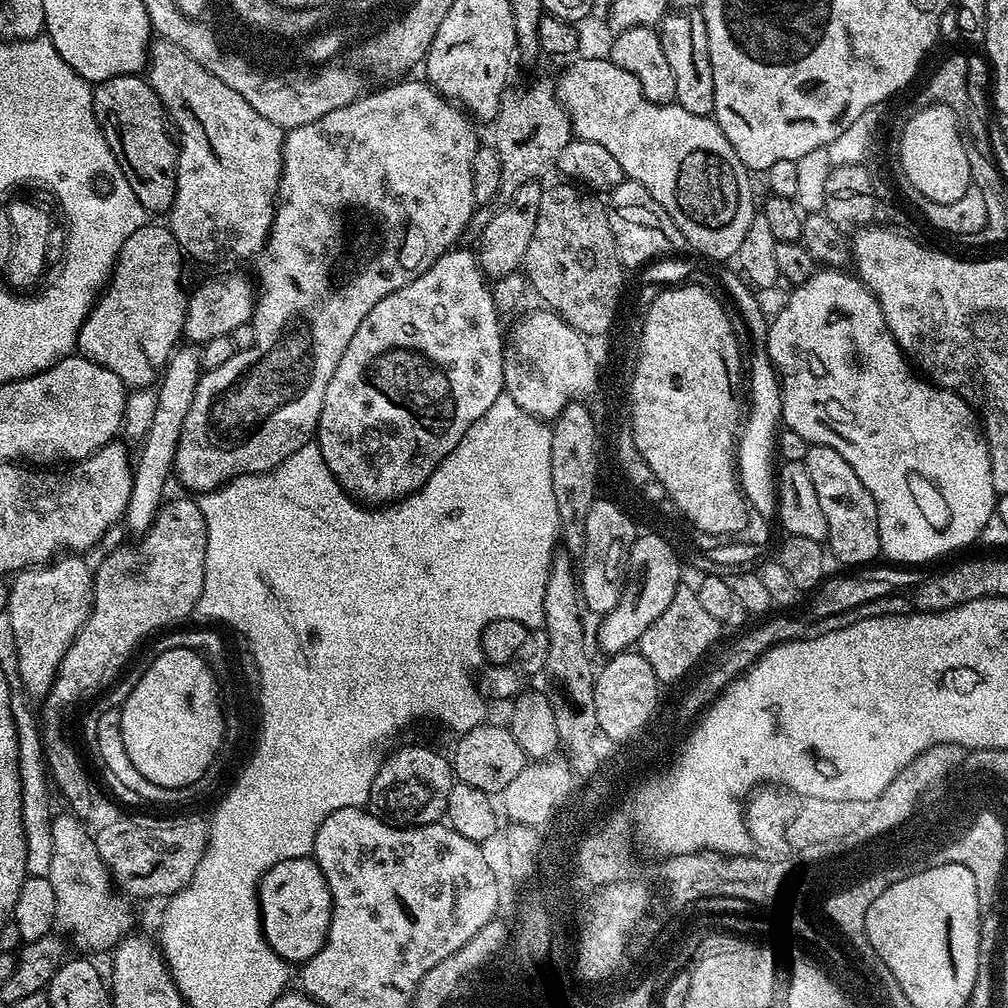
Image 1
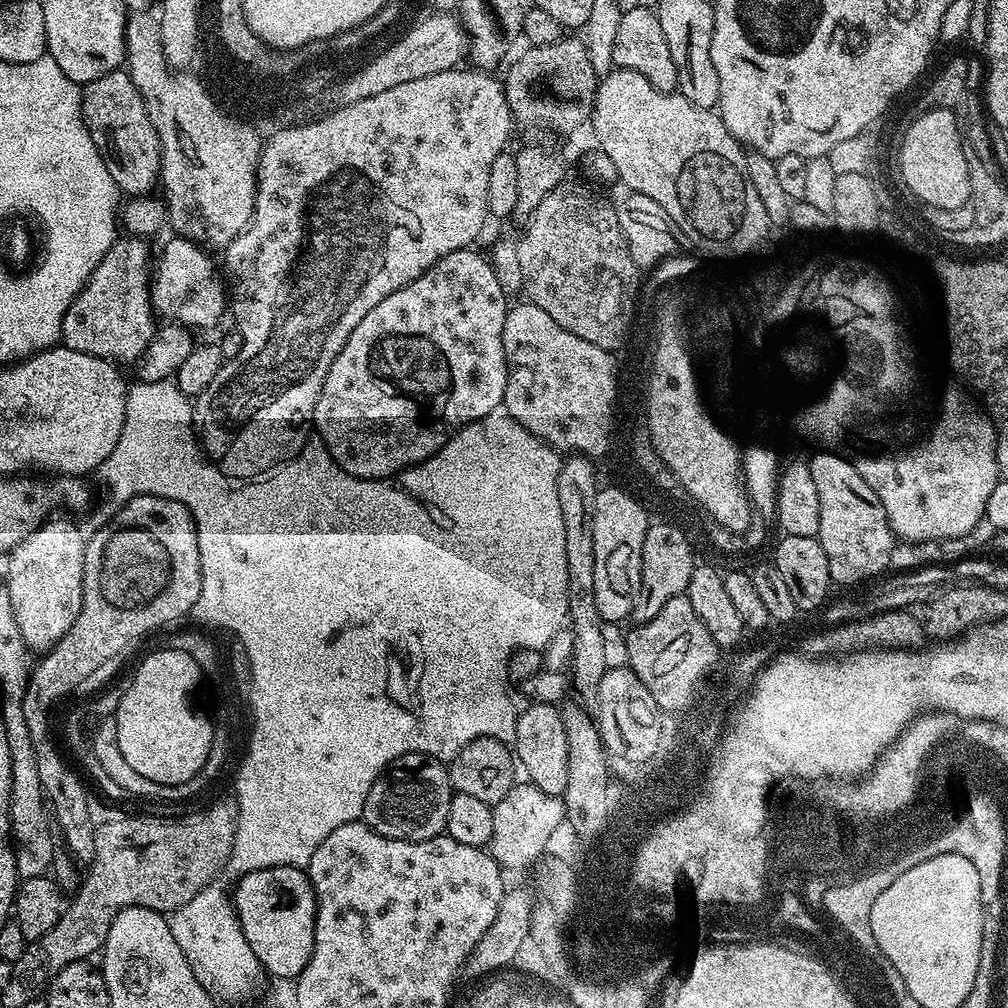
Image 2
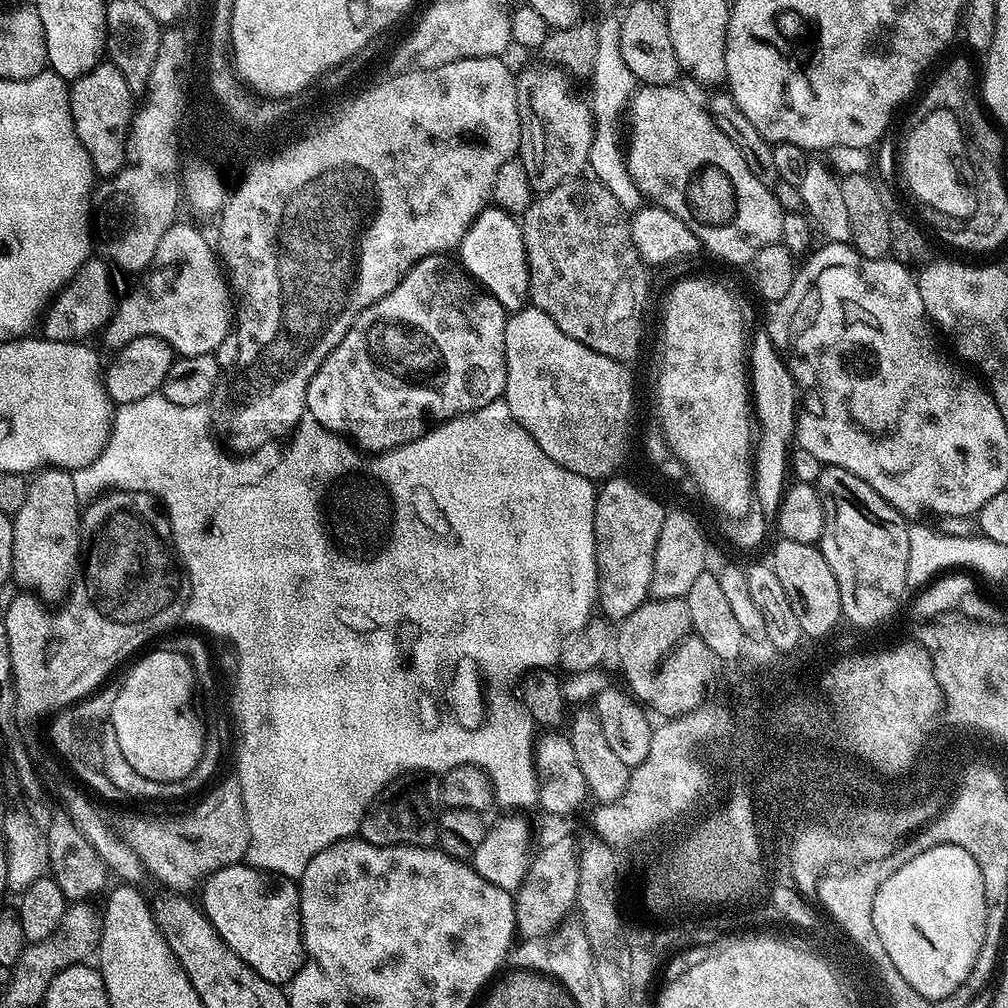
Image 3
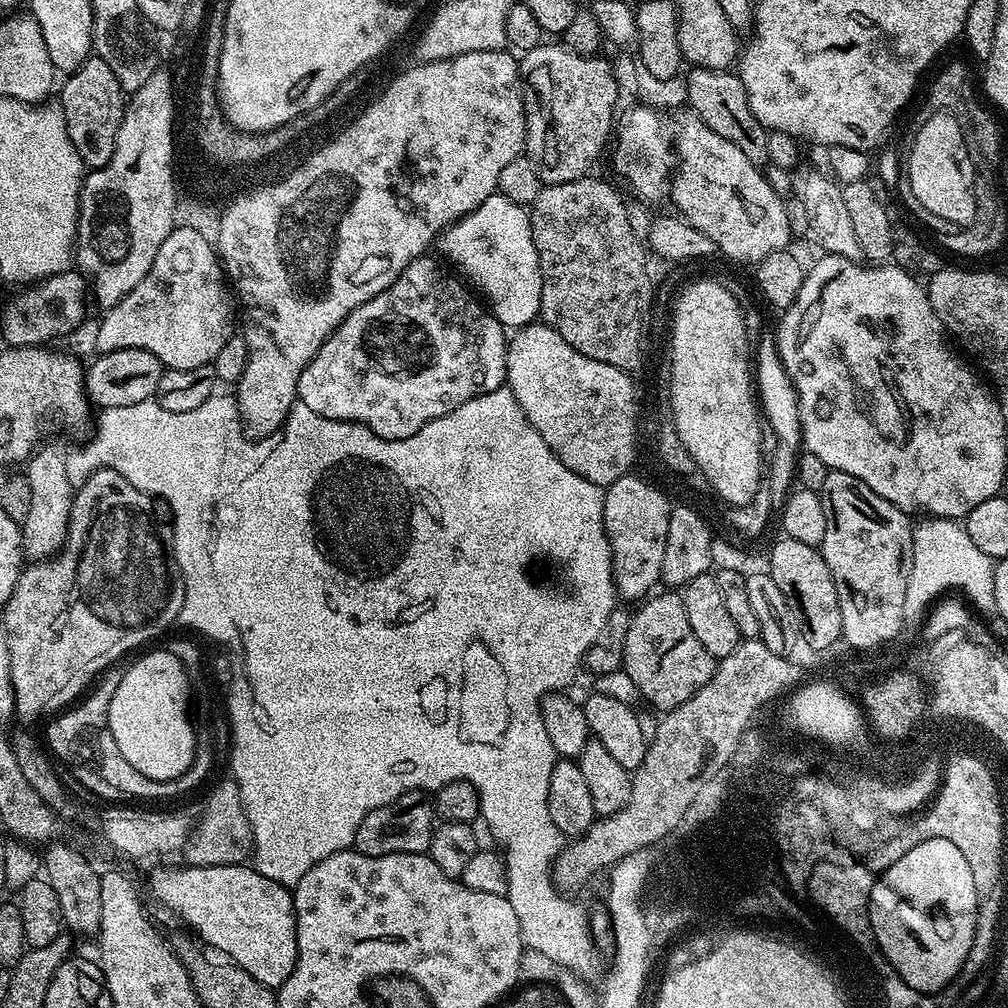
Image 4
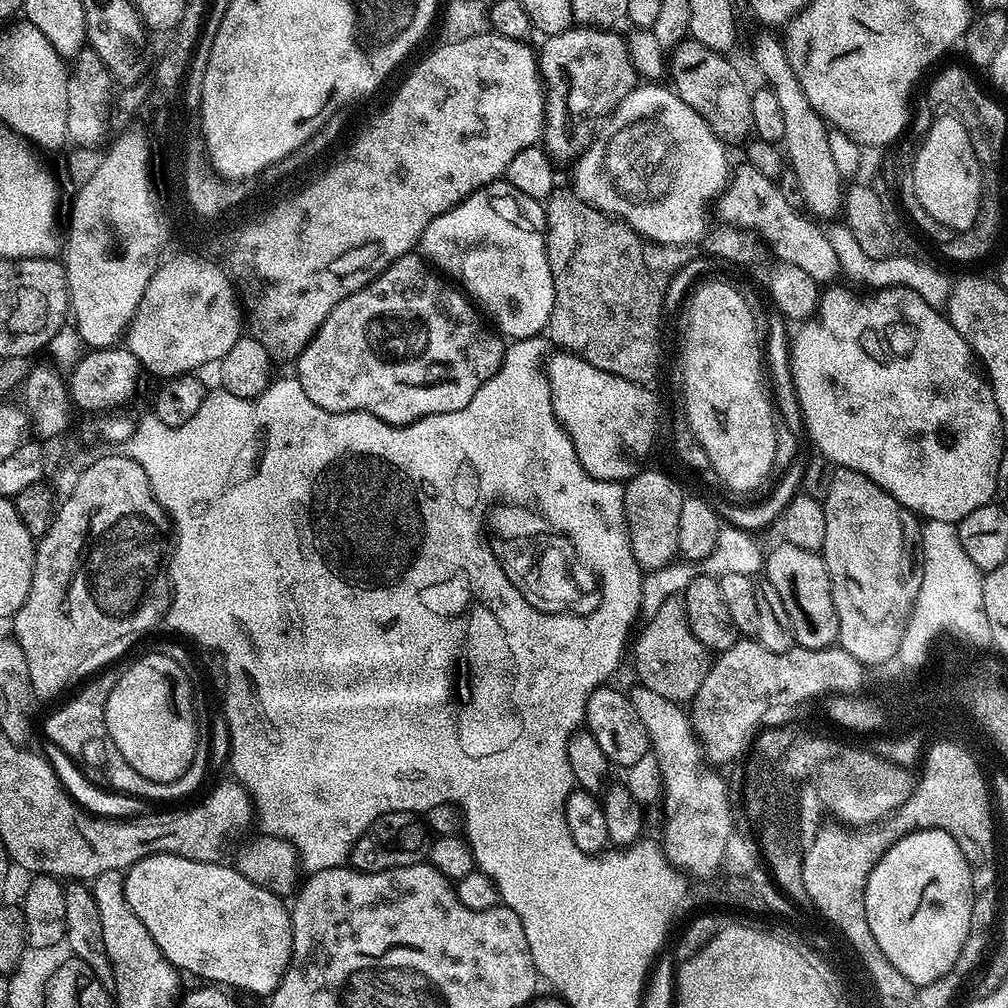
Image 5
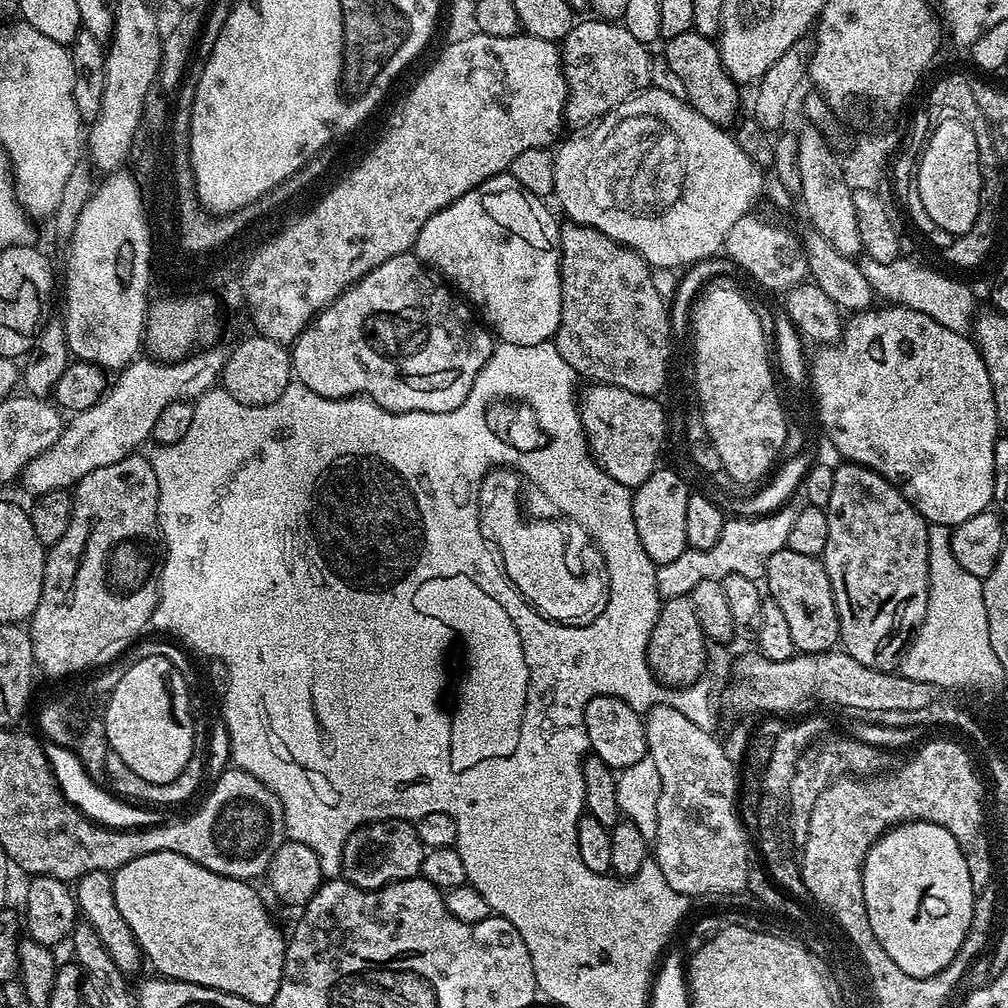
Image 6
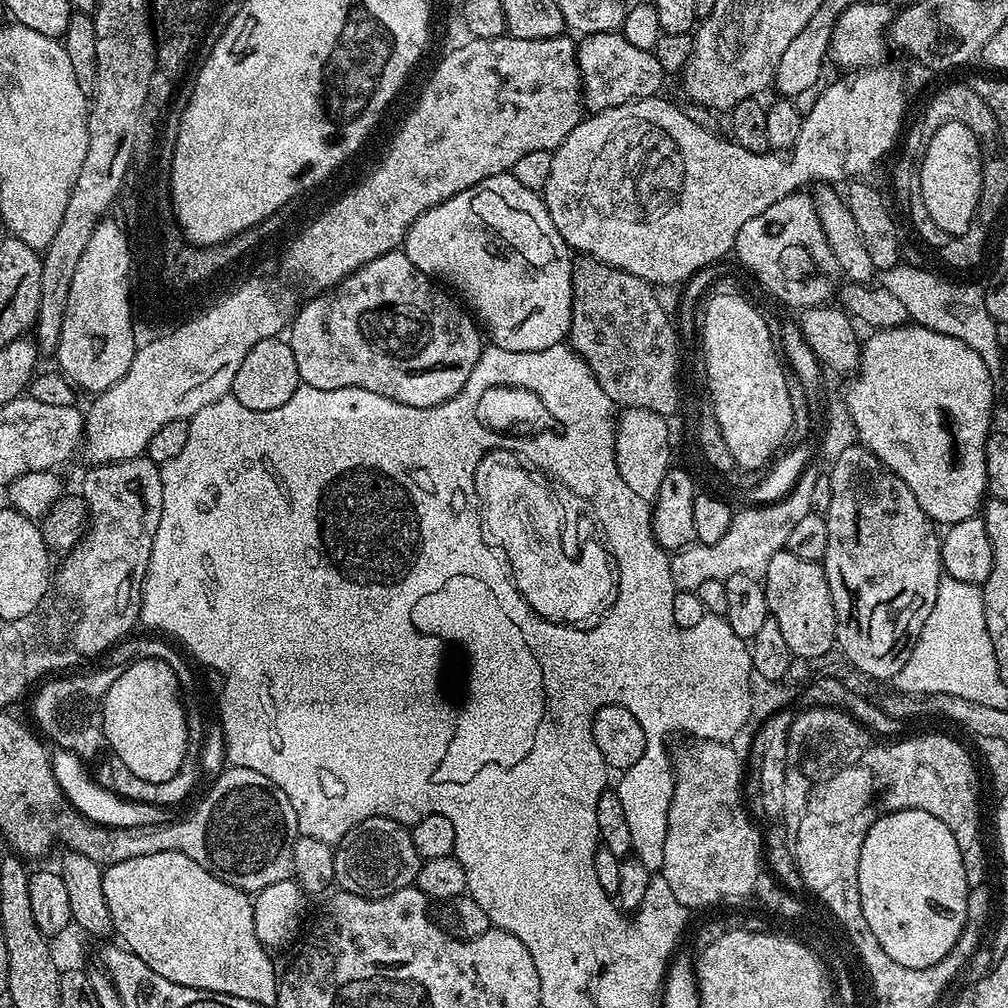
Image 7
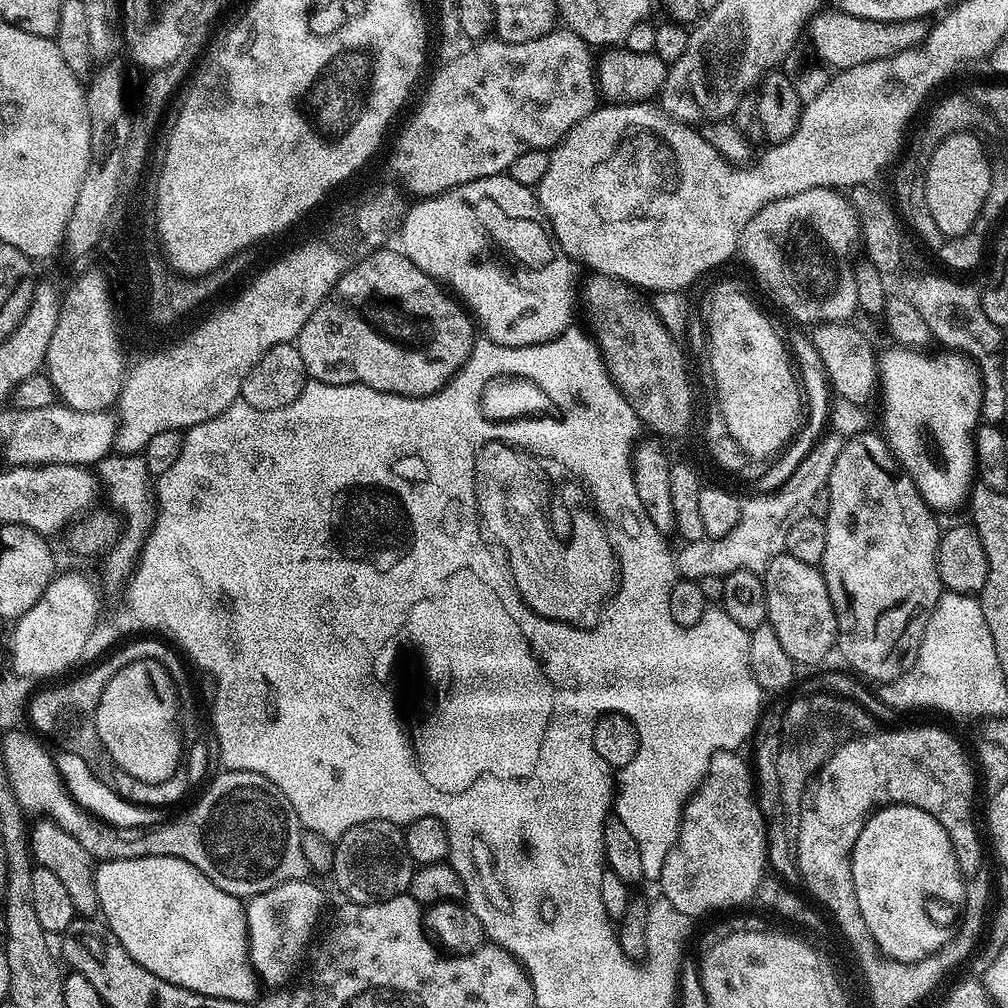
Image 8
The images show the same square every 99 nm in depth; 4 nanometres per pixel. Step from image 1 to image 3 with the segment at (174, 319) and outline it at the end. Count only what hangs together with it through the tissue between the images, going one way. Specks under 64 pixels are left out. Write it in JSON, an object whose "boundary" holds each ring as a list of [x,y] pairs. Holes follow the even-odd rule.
{"boundary":[[[90,258],[74,274],[74,278],[68,283],[56,299],[48,305],[43,317],[43,335],[49,340],[58,342],[84,342],[92,336],[105,329],[111,320],[114,311],[114,300],[112,302],[112,276],[108,273],[109,265],[103,259]]]}

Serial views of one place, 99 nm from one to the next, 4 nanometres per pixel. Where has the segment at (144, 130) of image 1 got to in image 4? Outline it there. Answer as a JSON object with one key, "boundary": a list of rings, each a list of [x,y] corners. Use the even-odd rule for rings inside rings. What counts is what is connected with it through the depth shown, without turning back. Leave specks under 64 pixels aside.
{"boundary":[[[95,54],[89,55],[83,66],[65,80],[68,81],[60,88],[58,107],[64,116],[70,142],[74,142],[74,150],[78,150],[80,161],[89,169],[106,166],[114,154],[118,126],[122,126],[126,94],[122,86],[118,86],[114,70],[110,70],[110,66],[106,66],[106,62],[102,62],[102,58]]]}

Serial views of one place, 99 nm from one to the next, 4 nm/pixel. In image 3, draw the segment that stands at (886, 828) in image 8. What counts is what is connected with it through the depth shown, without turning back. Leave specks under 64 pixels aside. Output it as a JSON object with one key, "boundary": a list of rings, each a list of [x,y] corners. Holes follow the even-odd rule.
{"boundary":[[[939,844],[906,862],[874,894],[874,930],[898,974],[925,1000],[943,1000],[974,970],[986,932],[986,898],[978,864],[966,850]]]}

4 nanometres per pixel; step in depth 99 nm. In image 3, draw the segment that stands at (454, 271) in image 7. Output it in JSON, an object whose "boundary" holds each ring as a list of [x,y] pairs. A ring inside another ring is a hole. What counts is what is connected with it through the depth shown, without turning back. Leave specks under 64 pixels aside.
{"boundary":[[[495,206],[483,208],[462,238],[458,260],[481,288],[498,298],[505,313],[518,312],[525,307],[528,300],[528,263],[524,253],[524,234],[517,217]]]}

